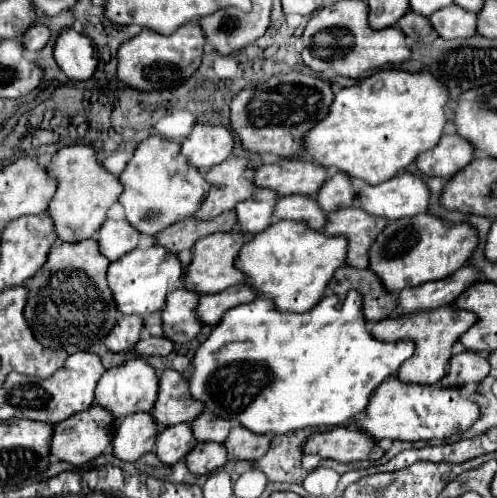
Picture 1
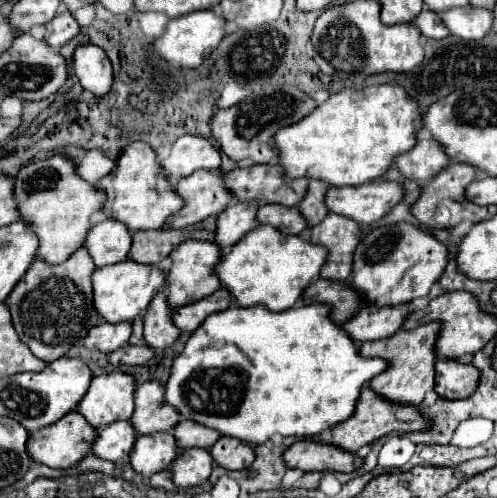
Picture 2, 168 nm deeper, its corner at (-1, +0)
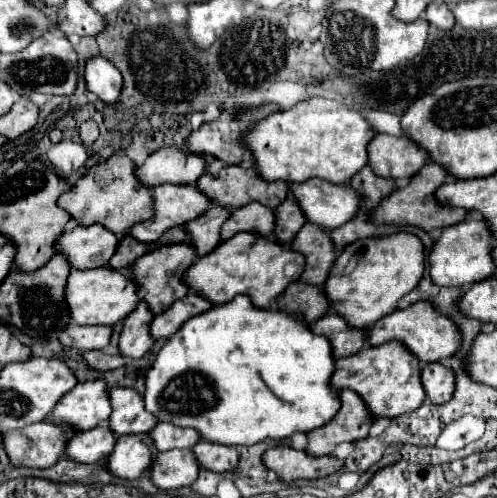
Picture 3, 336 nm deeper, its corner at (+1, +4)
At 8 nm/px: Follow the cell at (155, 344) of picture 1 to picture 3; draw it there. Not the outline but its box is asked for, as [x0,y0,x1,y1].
[84,351,126,371]

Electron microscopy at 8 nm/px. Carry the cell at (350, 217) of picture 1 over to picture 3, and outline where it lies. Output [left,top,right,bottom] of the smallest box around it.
[292,223,336,285]

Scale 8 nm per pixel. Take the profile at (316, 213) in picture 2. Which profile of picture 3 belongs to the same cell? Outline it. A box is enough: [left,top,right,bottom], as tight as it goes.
[276,199,306,243]

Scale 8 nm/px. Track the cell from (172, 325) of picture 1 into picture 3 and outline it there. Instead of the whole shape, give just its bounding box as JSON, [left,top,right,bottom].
[120,299,154,359]

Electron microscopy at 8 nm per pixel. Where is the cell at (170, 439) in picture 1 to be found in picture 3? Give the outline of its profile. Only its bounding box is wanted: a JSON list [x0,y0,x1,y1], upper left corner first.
[108,435,154,479]

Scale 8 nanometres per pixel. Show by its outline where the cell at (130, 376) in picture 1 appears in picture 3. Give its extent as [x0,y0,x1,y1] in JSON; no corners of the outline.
[52,379,112,431]

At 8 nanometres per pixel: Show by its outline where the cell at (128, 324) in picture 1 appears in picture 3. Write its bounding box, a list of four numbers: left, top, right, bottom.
[60,323,112,351]

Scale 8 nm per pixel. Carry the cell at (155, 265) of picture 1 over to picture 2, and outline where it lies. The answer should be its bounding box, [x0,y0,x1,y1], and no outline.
[92,259,164,323]

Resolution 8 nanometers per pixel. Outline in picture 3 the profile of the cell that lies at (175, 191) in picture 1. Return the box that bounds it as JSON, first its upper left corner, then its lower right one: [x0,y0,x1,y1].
[58,153,154,235]

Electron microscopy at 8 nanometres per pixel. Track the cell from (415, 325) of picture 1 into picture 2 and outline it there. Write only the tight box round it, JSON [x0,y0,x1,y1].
[358,323,440,405]

